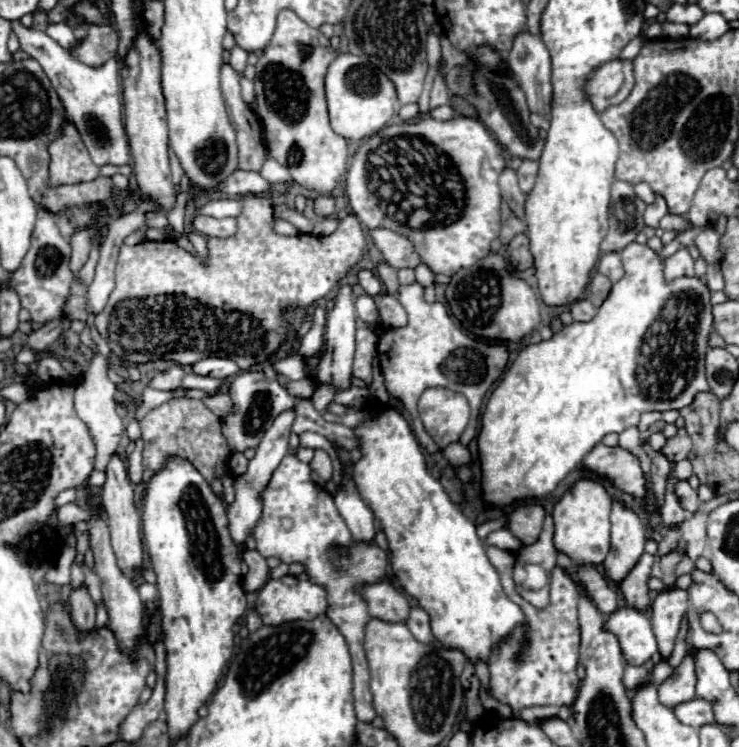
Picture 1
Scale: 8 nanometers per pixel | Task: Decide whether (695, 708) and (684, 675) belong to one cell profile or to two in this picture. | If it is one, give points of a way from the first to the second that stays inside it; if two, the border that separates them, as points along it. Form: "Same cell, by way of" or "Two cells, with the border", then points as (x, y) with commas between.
Two cells, with the border (672, 709), (676, 707), (676, 705), (679, 705), (680, 703), (685, 703), (686, 701), (690, 701), (690, 699), (695, 699), (697, 696)

